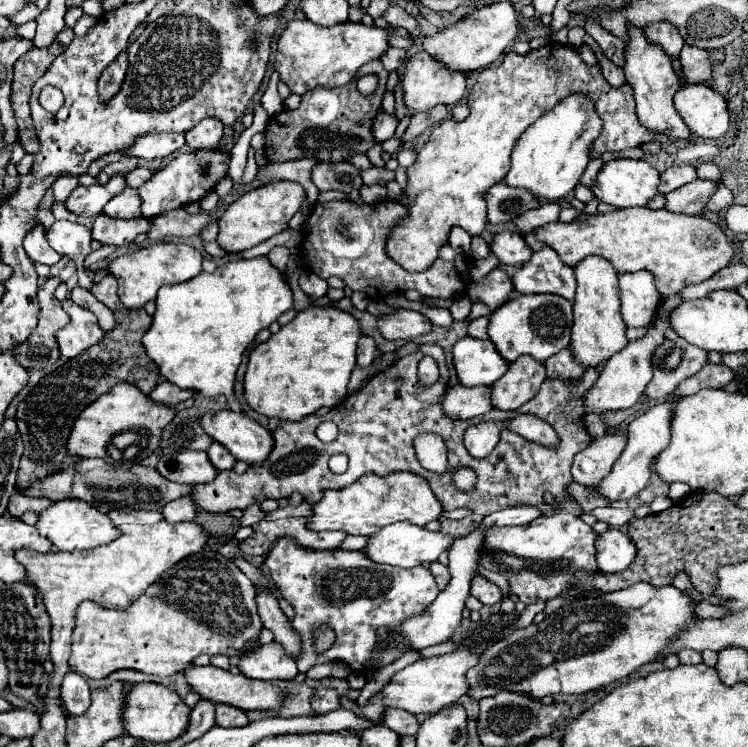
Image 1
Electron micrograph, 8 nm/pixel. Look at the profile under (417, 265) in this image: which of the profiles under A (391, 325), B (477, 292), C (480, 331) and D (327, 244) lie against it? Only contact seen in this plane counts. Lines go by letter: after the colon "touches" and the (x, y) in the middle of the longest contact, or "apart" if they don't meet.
A: apart
B: apart
C: apart
D: touches (400, 263)

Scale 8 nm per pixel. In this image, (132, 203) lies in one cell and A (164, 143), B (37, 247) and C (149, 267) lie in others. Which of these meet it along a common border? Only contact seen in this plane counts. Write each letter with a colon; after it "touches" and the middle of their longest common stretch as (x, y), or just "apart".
A: apart
B: apart
C: apart

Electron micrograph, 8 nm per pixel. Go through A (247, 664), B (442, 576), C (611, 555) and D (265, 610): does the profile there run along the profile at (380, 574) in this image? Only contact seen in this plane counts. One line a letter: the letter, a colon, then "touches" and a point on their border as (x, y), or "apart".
A: touches (297, 666)
B: touches (434, 577)
C: apart
D: touches (300, 637)

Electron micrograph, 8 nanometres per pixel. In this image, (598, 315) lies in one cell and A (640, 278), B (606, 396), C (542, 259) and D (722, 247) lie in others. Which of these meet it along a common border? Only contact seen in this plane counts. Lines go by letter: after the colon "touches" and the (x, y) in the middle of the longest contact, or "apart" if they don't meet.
A: touches (620, 303)
B: touches (614, 354)
C: touches (575, 282)
D: touches (603, 258)

